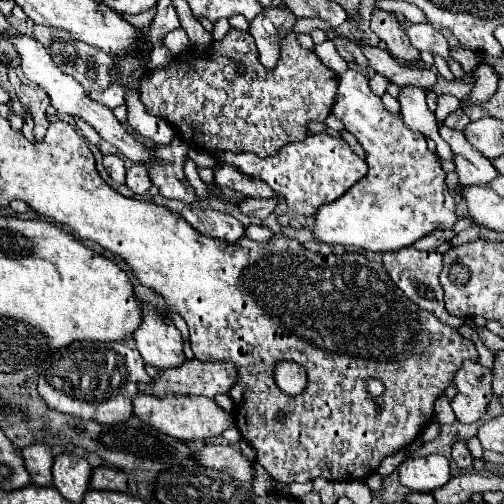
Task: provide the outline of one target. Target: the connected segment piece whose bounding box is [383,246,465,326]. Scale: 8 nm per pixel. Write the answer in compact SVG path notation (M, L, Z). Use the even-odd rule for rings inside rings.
M413 246L407 248L399 248L399 250L391 250L391 252L383 252L383 266L387 268L391 280L405 292L405 296L409 296L409 300L413 300L419 308L435 314L441 322L449 324L449 326L461 326L465 320L451 316L445 310L443 304L443 288L439 286L439 272L441 272L441 254L439 252L419 252Z

